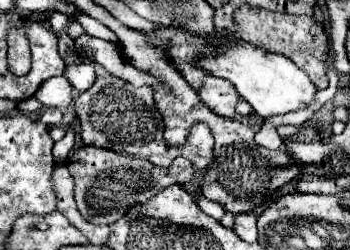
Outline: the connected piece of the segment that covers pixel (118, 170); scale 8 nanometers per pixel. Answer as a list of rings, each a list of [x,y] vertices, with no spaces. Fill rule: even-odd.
[[[81,147],[67,159],[65,165],[75,179],[77,207],[81,215],[93,225],[113,225],[131,207],[147,203],[169,185],[185,185],[195,175],[191,161],[185,157],[177,157],[169,169],[163,169],[149,161],[101,147]]]

